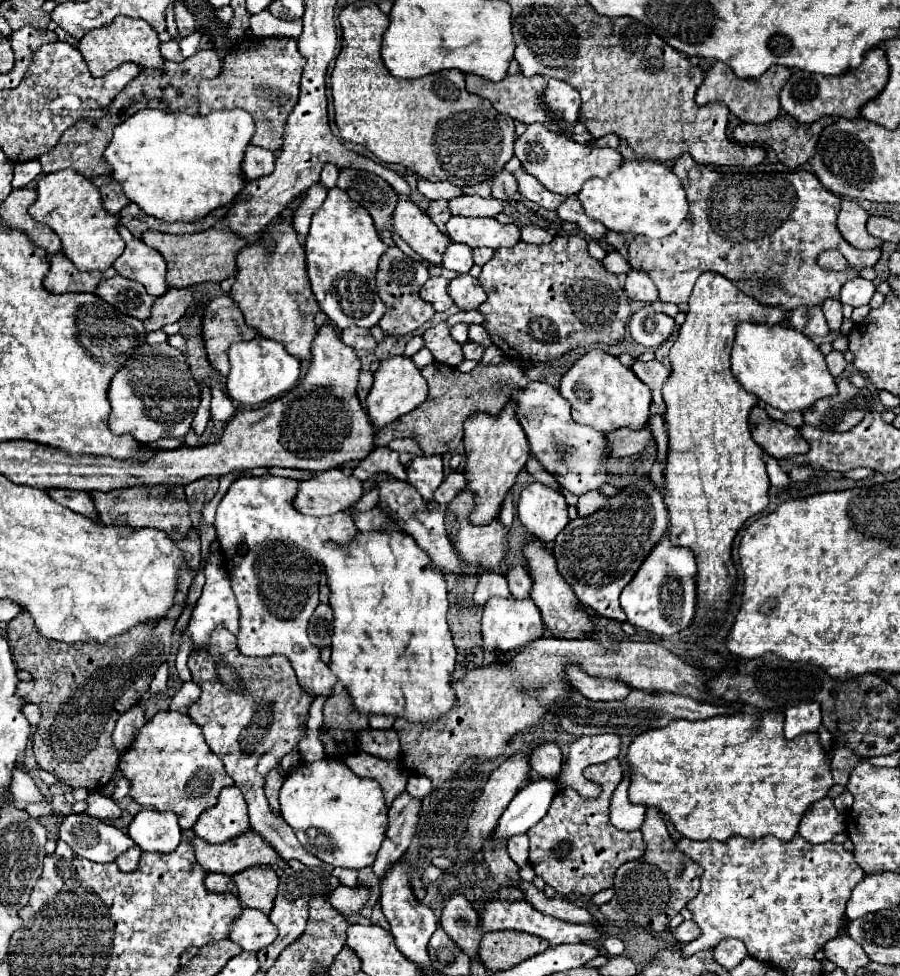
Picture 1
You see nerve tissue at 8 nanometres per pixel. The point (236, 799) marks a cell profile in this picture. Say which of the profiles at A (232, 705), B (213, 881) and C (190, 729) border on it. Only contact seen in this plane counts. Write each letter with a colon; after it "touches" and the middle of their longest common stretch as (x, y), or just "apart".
A: touches (246, 803)
B: apart
C: touches (211, 807)

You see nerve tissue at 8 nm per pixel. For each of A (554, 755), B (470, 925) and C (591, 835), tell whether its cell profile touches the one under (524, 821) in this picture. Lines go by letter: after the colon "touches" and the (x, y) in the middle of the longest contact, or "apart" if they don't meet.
A: touches (549, 777)
B: apart
C: touches (546, 812)

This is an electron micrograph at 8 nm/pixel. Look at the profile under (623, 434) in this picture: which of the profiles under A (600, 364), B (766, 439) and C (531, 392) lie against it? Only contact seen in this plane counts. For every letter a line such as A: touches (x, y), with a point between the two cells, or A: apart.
A: touches (626, 427)
B: apart
C: touches (606, 447)

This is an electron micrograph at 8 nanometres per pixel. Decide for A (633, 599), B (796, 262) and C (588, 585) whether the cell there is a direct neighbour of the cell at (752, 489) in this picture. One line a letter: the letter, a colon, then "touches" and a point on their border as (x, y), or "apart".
A: touches (695, 574)
B: touches (700, 275)
C: touches (666, 510)

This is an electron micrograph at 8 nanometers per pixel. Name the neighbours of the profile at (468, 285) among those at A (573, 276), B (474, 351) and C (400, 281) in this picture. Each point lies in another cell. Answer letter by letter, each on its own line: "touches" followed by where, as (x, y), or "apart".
A: touches (482, 290)
B: apart
C: apart

